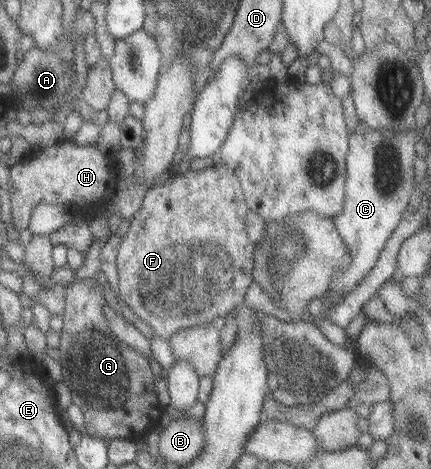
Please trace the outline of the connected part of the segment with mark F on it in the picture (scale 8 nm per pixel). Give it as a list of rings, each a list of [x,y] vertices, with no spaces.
[[[215,162],[213,166],[203,168],[197,172],[186,171],[179,175],[169,176],[161,183],[150,187],[146,191],[145,197],[143,197],[140,208],[132,215],[126,232],[121,234],[114,259],[119,286],[117,293],[119,293],[119,297],[125,303],[126,308],[131,309],[143,323],[149,325],[157,337],[166,340],[172,333],[181,331],[181,328],[197,327],[197,324],[210,323],[210,320],[217,319],[217,316],[229,315],[231,309],[243,303],[245,291],[247,291],[247,287],[251,285],[252,281],[251,269],[253,269],[253,248],[255,244],[249,242],[245,232],[245,217],[248,214],[248,207],[245,205],[238,179],[233,171],[219,162]]]

